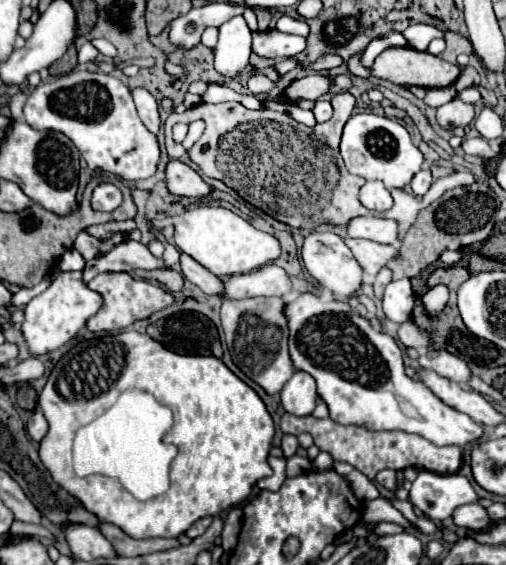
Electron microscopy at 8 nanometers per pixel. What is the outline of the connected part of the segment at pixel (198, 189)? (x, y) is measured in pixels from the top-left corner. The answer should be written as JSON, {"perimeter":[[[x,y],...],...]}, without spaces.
{"perimeter":[[[170,161],[166,167],[166,185],[168,191],[182,197],[194,197],[202,199],[210,195],[212,187],[186,163],[182,161]]]}

